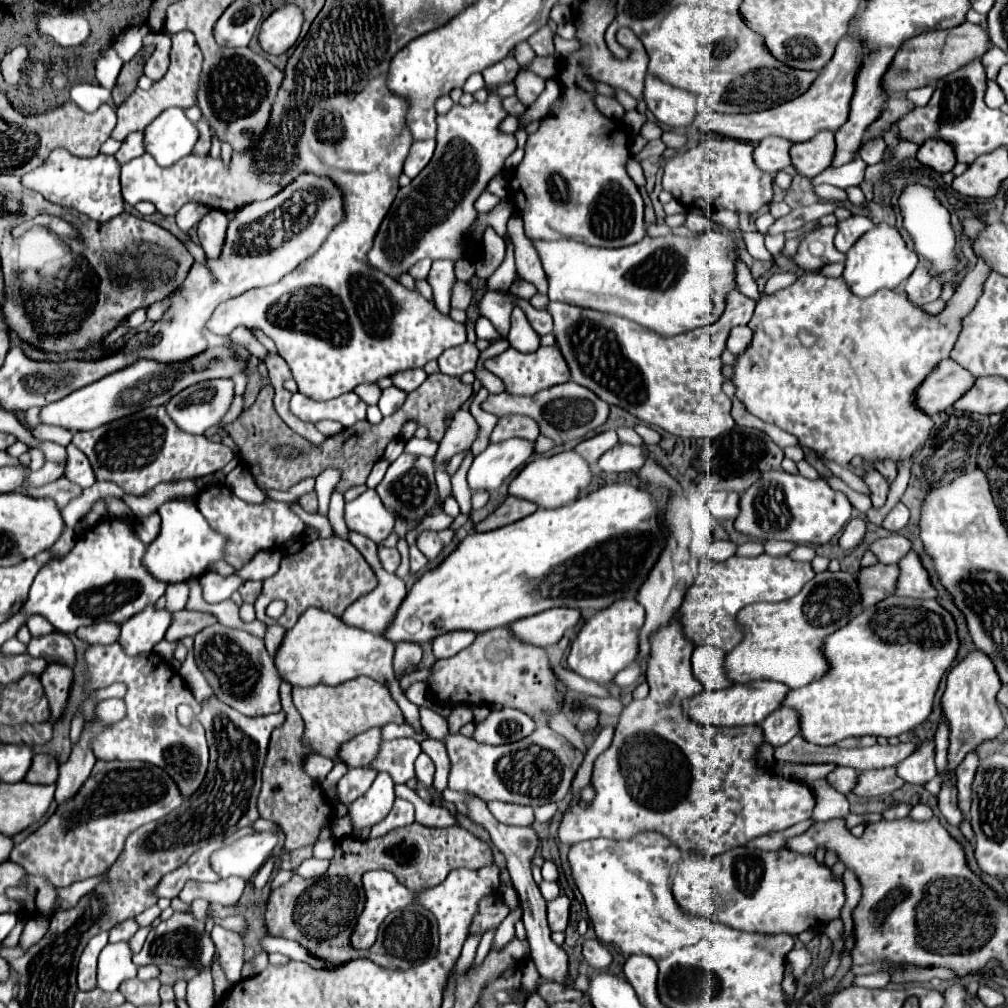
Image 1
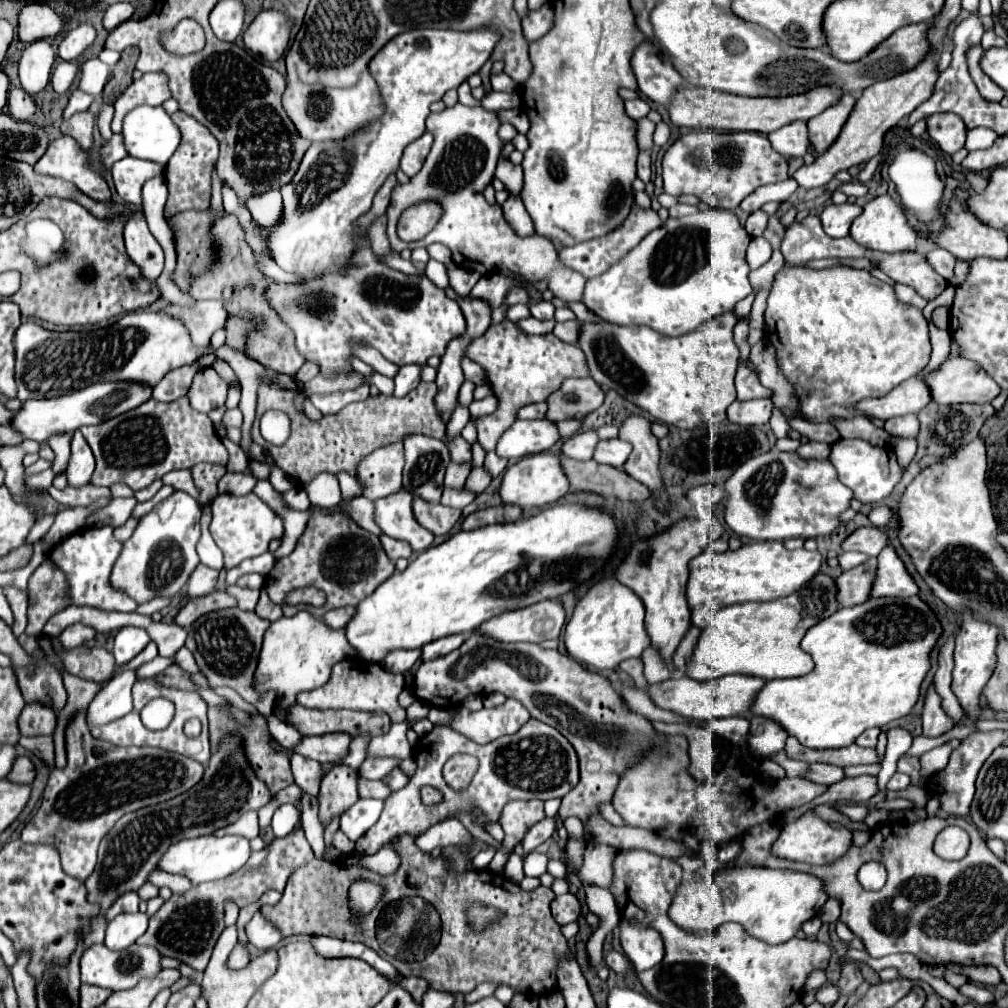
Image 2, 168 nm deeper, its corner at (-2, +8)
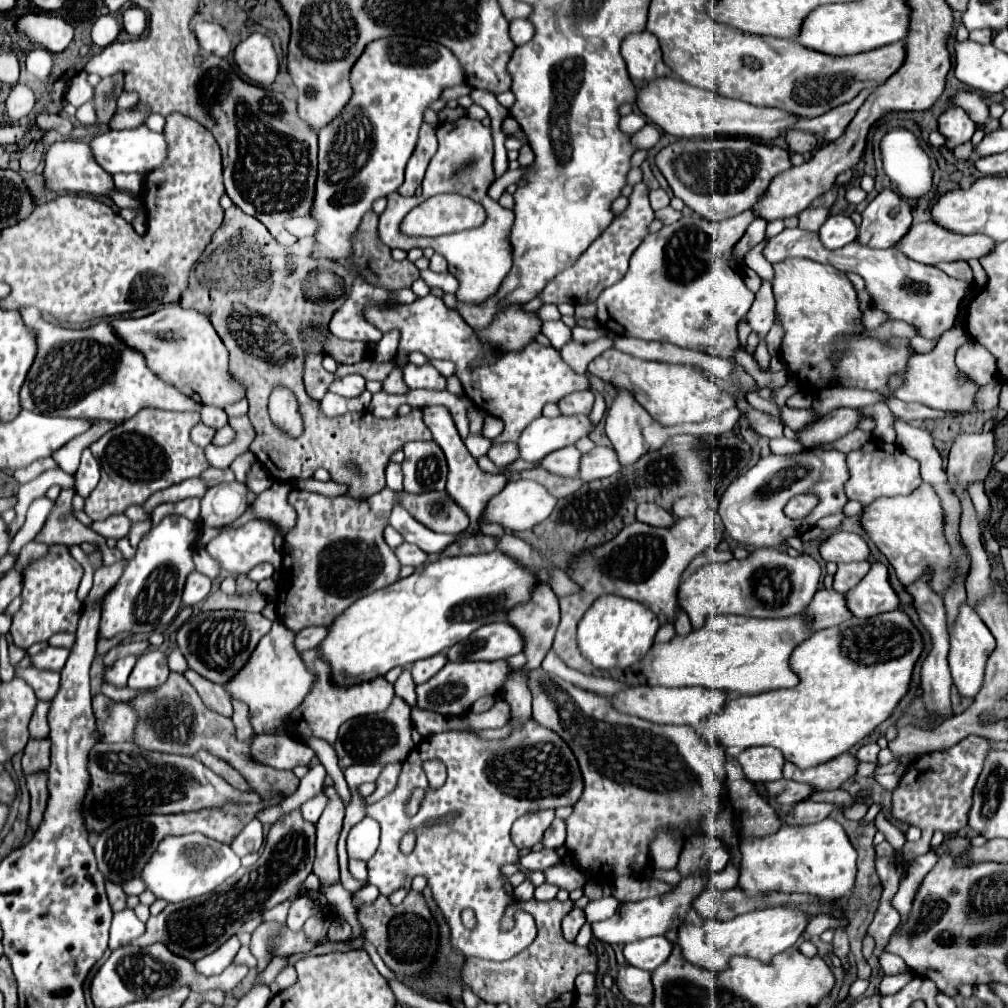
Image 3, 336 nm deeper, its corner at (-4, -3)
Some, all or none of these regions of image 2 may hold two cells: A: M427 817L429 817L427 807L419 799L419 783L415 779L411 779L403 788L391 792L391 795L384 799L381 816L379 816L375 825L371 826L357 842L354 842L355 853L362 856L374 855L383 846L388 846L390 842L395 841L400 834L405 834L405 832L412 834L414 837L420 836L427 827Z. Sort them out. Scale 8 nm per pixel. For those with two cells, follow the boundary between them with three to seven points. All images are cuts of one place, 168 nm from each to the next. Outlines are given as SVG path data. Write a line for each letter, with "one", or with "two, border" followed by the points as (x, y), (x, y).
A: one

